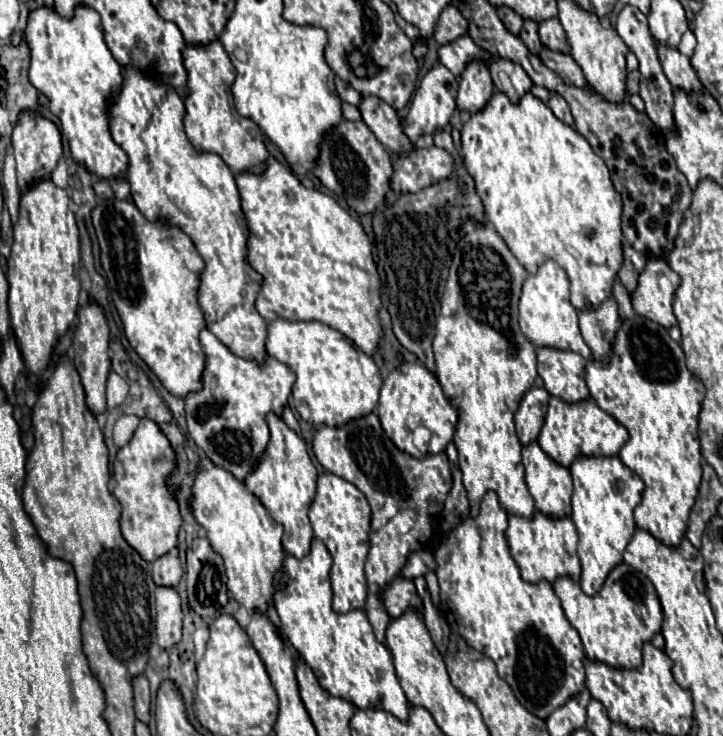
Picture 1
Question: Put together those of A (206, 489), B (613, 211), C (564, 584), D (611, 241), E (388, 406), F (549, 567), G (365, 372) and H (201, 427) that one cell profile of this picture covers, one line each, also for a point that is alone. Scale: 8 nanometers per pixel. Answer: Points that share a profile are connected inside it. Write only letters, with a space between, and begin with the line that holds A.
A
B D
C
E
F
G
H

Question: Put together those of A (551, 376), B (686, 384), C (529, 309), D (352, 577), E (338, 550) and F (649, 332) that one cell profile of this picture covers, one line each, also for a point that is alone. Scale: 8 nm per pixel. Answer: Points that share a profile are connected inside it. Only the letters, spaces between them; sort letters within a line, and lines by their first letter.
A
B F
C
D E

